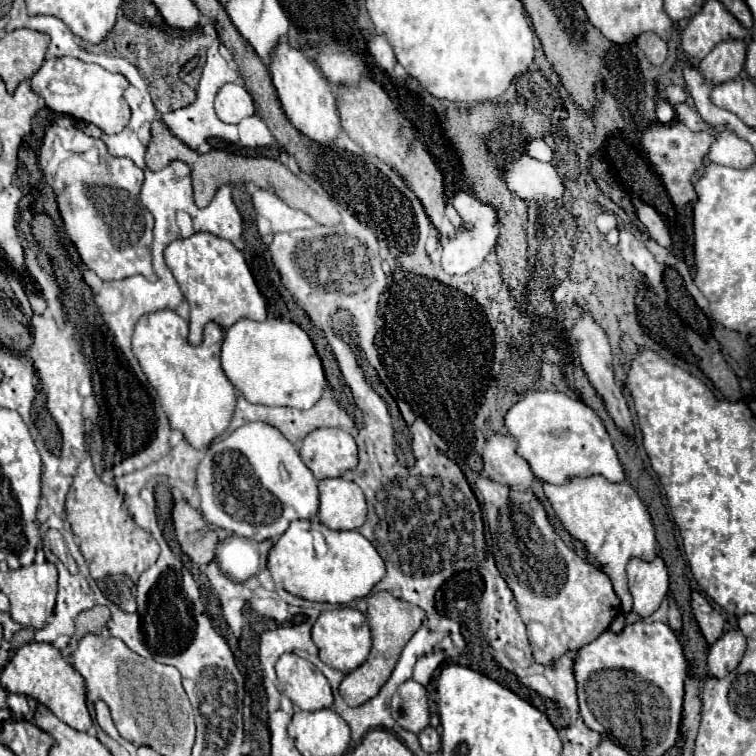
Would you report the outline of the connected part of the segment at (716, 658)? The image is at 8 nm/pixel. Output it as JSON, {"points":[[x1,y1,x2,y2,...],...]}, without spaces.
{"points":[[727,631,719,637,717,643,711,645,707,655,709,675,721,679,729,675,741,661,745,653,745,637,741,631]]}

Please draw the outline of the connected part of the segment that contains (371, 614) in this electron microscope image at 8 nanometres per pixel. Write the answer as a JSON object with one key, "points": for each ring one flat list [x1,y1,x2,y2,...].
{"points":[[375,591,375,593,371,593,367,603,369,603,367,621,369,621,369,627,371,627,373,647,371,647,369,659,363,665,359,665,357,669,349,671,345,675,345,679,341,681,339,693,347,701,349,707,359,707,359,705,363,705,365,701,373,699,379,693,383,683,393,673,403,647,407,645,407,641,413,637,413,633,419,629,419,625,425,619,425,611,423,609,419,609,417,605,411,605,411,603,407,603,403,599,395,599,389,591]]}

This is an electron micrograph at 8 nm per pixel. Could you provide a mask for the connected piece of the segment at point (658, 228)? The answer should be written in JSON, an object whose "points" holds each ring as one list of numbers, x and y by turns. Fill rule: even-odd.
{"points":[[633,197,631,201,633,201,633,205,635,205,637,217,639,217,639,219,641,219,641,223,647,227,649,237,651,237,651,239,655,239,661,247,665,247,665,249,673,251,672,236,669,235,669,229,667,229,667,225,665,225,663,217,661,217,661,215,659,215,651,205,643,203,641,199,635,199,635,197]]}

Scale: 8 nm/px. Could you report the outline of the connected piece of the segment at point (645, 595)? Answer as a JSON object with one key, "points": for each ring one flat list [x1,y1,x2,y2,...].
{"points":[[659,555,653,561,633,557,627,565,629,589,633,595,633,611,641,617,651,615,669,591,669,573]]}

